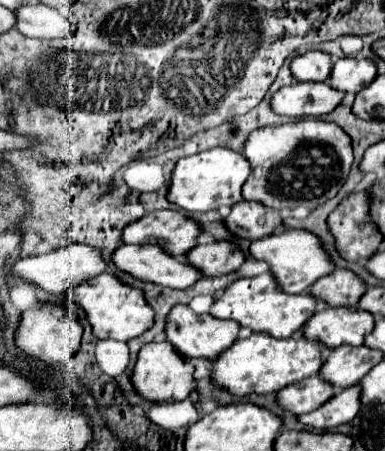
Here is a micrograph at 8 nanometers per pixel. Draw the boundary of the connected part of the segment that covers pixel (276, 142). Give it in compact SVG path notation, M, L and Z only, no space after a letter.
M317 119L257 129L247 139L243 155L251 163L251 177L243 185L243 197L279 211L299 205L315 209L335 197L353 165L351 137L339 125Z

